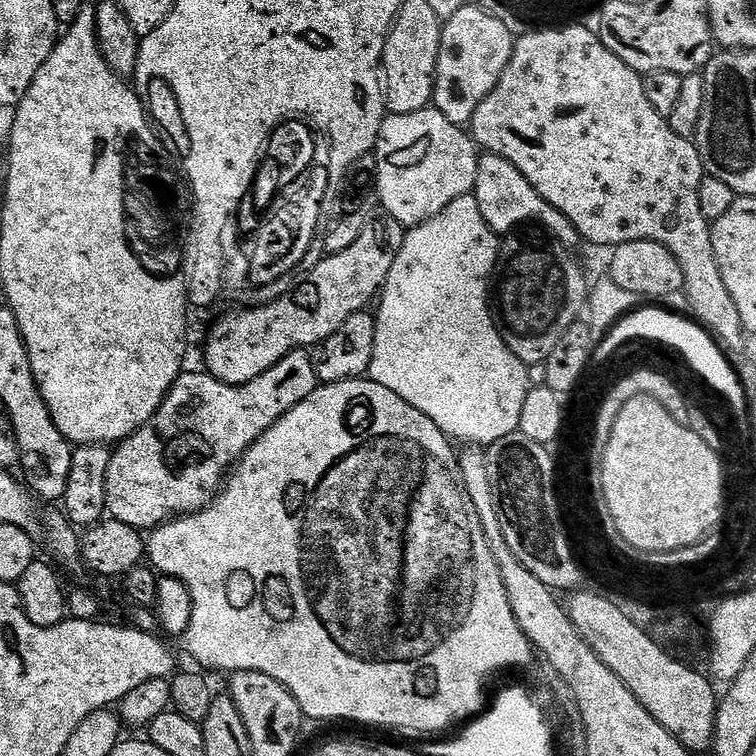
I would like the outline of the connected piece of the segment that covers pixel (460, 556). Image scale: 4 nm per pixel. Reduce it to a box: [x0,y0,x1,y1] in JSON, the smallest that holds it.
[146,378,534,734]

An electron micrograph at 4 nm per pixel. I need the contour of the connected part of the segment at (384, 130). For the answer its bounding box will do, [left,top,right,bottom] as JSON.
[374,106,478,229]

